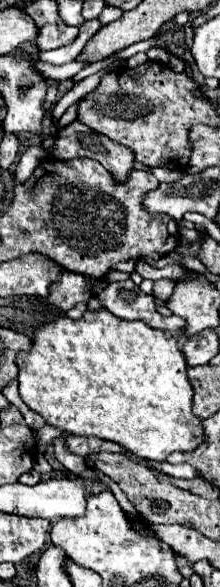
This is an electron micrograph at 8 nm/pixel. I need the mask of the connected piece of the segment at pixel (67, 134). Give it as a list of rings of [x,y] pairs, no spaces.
[[[71,122],[57,134],[55,154],[63,160],[71,158],[91,158],[99,160],[113,176],[123,184],[131,170],[135,168],[135,154],[121,144],[115,144],[107,136],[95,134],[91,128]]]

